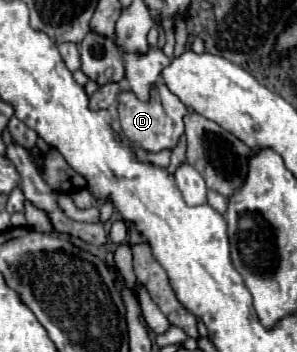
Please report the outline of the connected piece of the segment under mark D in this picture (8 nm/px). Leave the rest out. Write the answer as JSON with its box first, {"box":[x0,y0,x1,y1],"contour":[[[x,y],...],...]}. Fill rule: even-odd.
{"box":[119,81,187,153],"contour":[[[157,81],[151,87],[149,101],[139,101],[131,89],[125,89],[119,93],[119,123],[121,133],[127,141],[157,153],[163,149],[173,149],[183,133],[183,115],[187,115],[187,107],[179,101],[177,95],[173,95],[163,81]]]}

